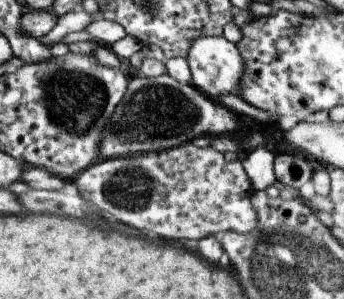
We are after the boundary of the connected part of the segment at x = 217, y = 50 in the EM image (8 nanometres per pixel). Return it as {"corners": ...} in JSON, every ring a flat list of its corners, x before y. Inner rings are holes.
{"corners":[[224,36,197,38,191,44,191,50,189,50,186,60,191,72,192,85,208,97,216,100,225,94,239,94,239,82,241,82,241,74,243,74,243,58,241,58,236,44]]}

